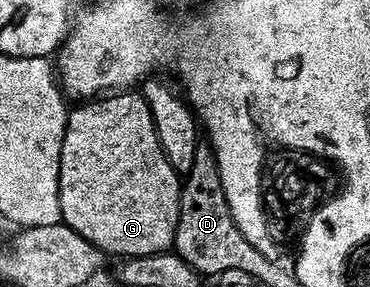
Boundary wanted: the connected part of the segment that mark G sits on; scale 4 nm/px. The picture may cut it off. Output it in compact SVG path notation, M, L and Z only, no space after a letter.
M121 90L89 99L87 102L77 103L75 107L68 114L68 125L62 138L62 154L60 155L60 215L63 223L70 225L78 234L82 234L82 238L89 240L101 252L105 254L113 252L116 258L169 251L176 243L182 180L174 170L174 166L170 166L170 162L166 162L166 154L162 154L162 146L158 142L158 134L154 130L154 118L150 118L150 106L144 101L143 95L136 90Z

